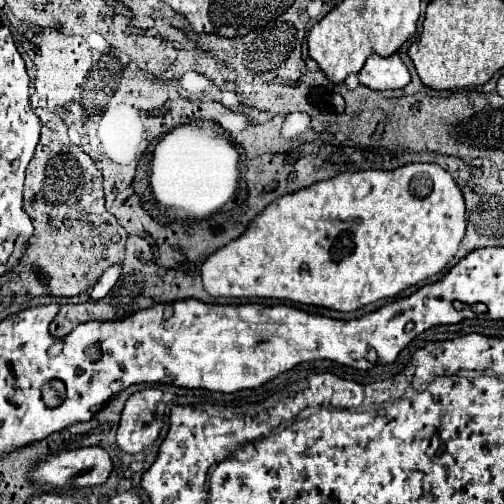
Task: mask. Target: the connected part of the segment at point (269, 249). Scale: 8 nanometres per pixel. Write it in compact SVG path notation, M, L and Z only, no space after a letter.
M411 163L399 169L393 169L393 171L369 169L369 171L359 171L359 173L337 175L333 179L327 179L325 183L315 183L313 187L307 187L305 191L295 191L293 195L287 195L285 199L277 199L277 203L271 203L255 217L255 221L247 227L247 231L239 239L227 243L225 247L209 255L201 267L201 275L203 275L205 291L211 297L241 297L241 299L243 297L245 299L267 297L267 299L287 299L287 301L295 301L303 305L327 307L335 311L355 311L379 299L393 299L401 291L439 275L455 259L463 235L465 235L465 199L455 179L445 169L441 169L439 165L431 165L431 163Z

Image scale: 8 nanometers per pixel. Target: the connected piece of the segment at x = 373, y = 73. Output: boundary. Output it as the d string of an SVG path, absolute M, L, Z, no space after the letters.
M397 53L389 57L371 55L359 73L359 81L369 89L401 89L411 81L411 75Z

